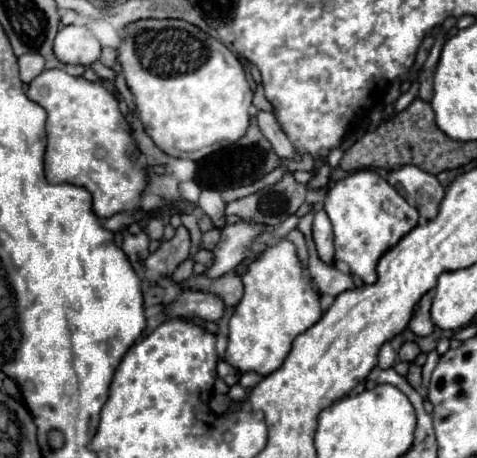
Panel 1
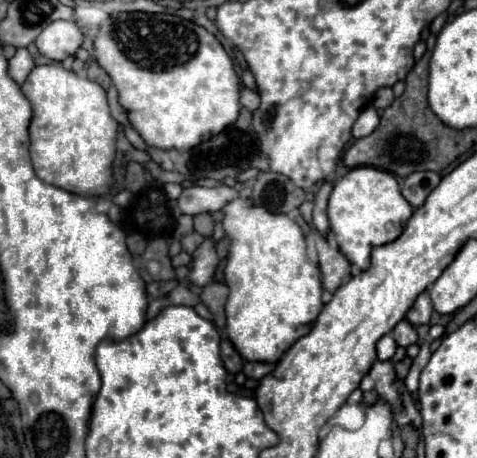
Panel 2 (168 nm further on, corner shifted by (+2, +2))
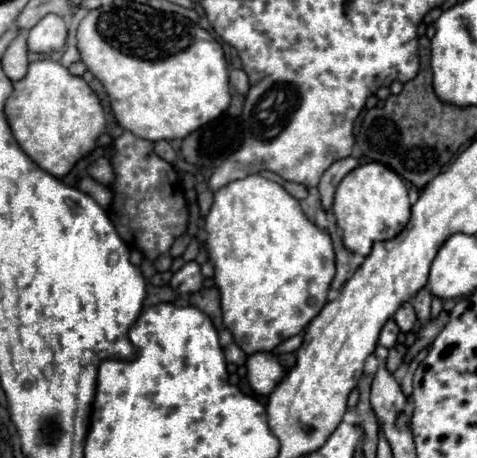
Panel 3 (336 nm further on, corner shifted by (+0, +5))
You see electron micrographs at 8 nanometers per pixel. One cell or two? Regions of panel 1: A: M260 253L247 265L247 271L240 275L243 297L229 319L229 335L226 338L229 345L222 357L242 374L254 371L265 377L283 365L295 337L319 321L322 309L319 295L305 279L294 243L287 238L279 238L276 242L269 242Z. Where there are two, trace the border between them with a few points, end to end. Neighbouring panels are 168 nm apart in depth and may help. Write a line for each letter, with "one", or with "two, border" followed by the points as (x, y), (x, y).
A: one

